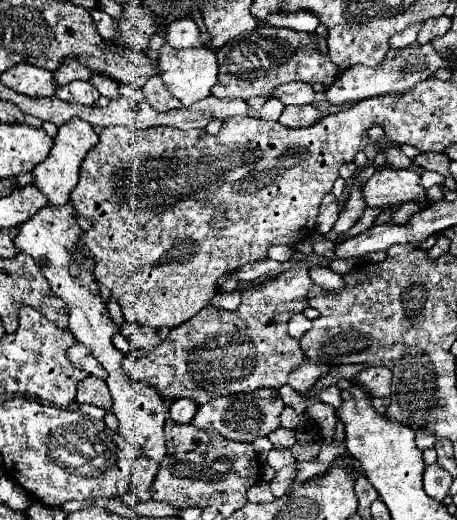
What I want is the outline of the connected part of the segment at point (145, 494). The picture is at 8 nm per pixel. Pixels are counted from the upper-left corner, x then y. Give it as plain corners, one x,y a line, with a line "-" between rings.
143,457
143,463
133,469
131,483
133,483
133,489
141,495
141,501
151,499
151,497
149,497
149,487
151,487
151,483
153,483
155,475
157,475
157,467
159,467
159,463

